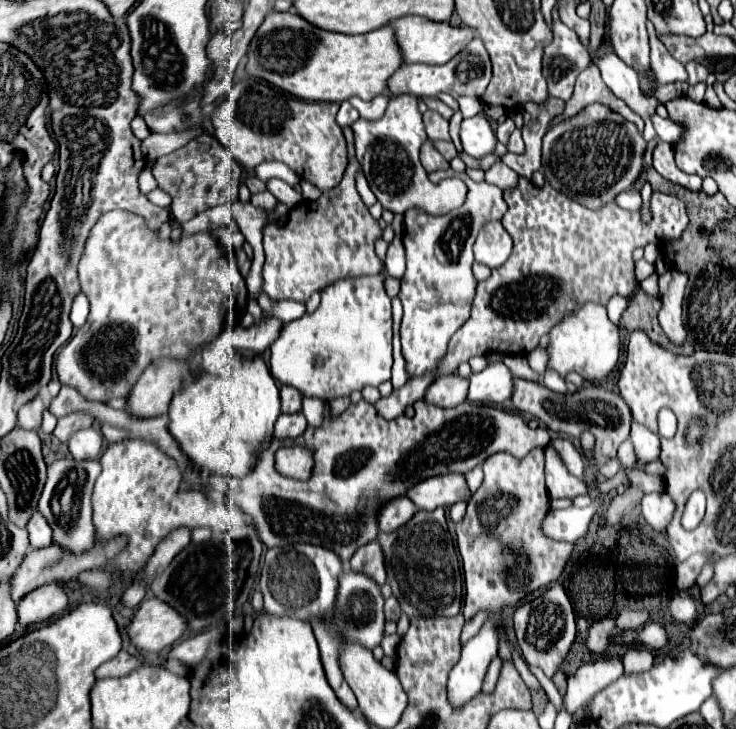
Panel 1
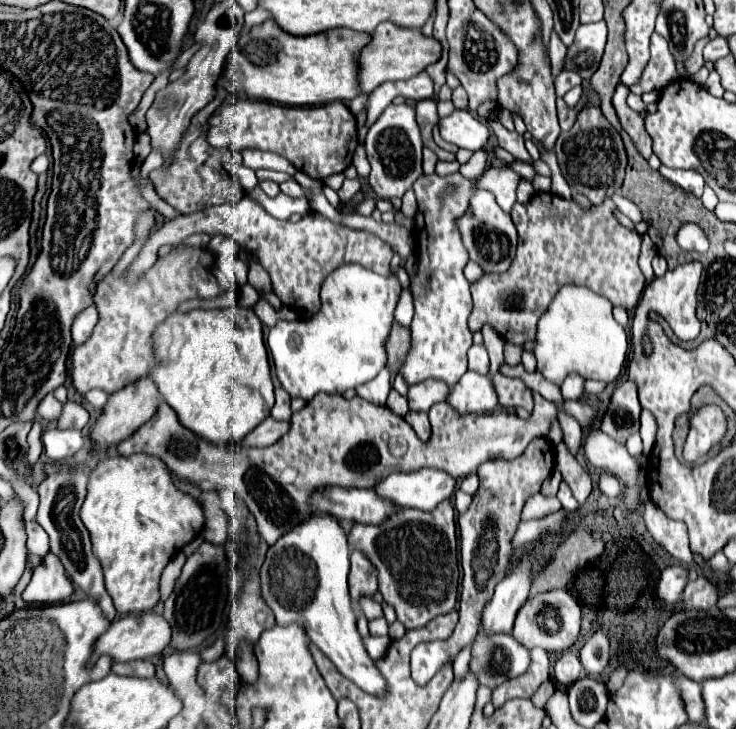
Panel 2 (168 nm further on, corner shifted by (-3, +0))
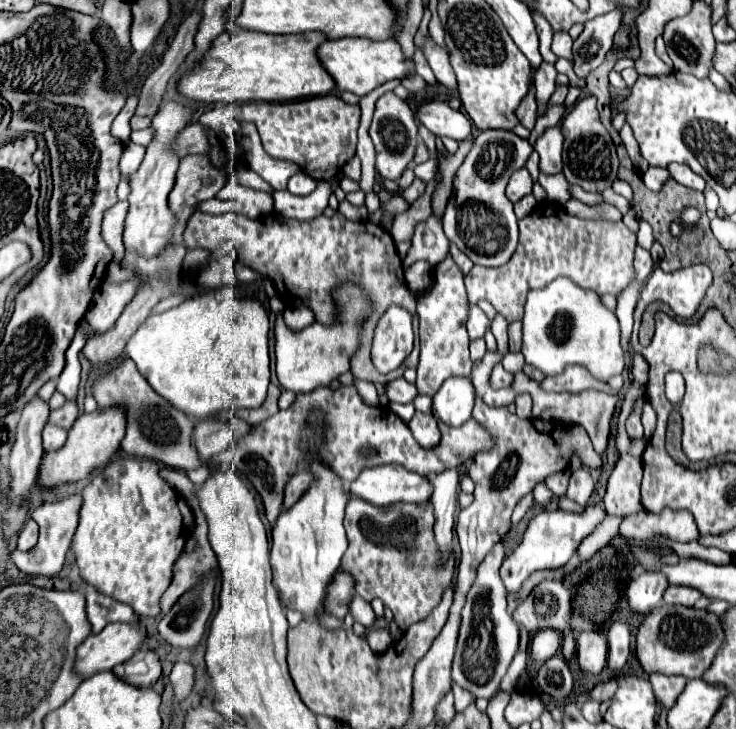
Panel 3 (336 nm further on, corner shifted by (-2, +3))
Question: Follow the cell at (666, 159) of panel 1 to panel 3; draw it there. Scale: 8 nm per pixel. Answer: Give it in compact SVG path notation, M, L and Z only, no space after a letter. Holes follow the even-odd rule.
M672 163L672 165L668 165L668 171L670 171L670 177L676 179L684 187L690 187L696 191L704 191L704 187L706 187L706 181L700 175L696 175L688 165Z

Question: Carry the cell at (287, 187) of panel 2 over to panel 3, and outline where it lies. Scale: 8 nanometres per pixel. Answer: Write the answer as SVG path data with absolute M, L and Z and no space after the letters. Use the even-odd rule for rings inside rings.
M298 173L288 181L288 191L294 195L308 195L314 191L314 187L316 187L316 181L306 173Z

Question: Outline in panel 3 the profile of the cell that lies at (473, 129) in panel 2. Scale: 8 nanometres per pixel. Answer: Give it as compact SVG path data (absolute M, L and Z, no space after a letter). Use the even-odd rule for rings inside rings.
M430 101L418 109L418 121L436 137L452 137L464 141L472 133L472 123L464 111L454 111L446 101Z

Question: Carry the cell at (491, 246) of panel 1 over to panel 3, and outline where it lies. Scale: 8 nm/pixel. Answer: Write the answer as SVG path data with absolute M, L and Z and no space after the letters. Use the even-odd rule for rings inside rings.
M482 131L456 171L454 191L442 217L444 233L476 265L500 267L508 263L518 245L518 221L504 189L510 175L526 165L532 151L530 141L520 139L512 131Z

